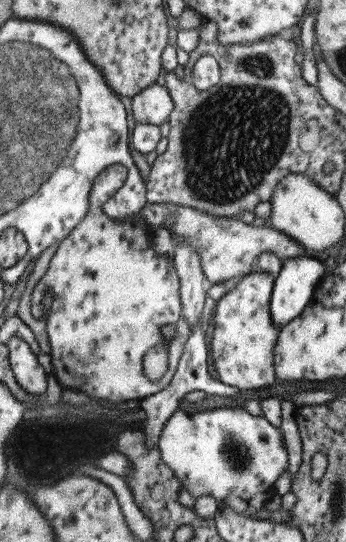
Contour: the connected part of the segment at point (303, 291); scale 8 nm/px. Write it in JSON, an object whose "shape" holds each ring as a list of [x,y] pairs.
{"shape":[[[294,256],[281,261],[280,270],[273,280],[268,307],[270,320],[278,331],[294,320],[311,301],[314,289],[325,272],[323,262],[310,256]]]}

